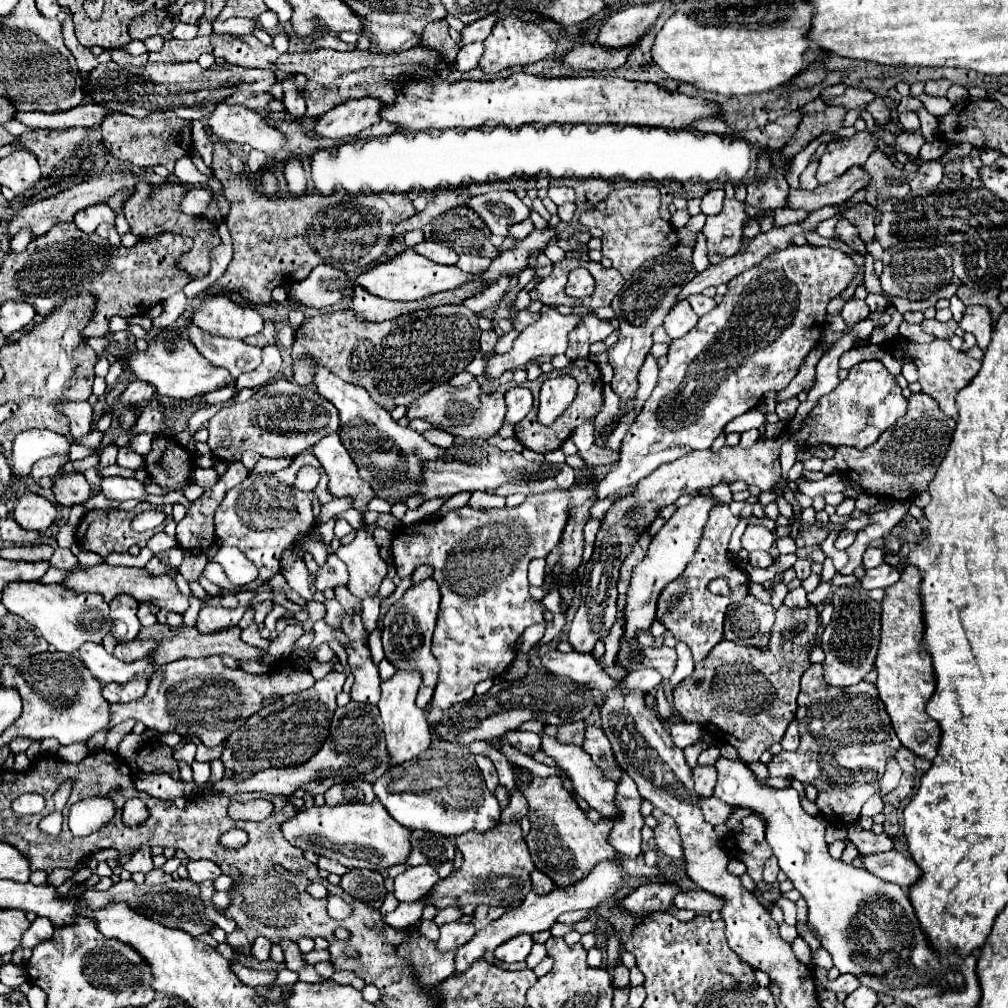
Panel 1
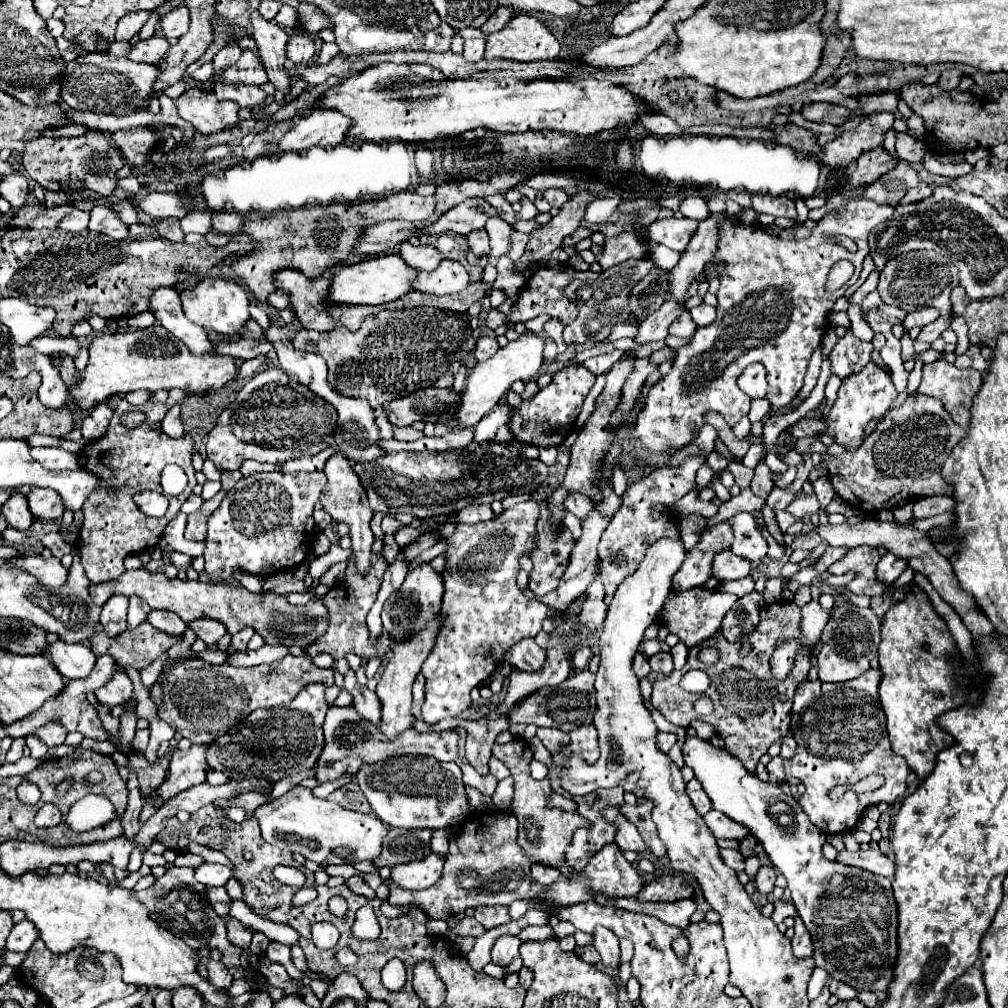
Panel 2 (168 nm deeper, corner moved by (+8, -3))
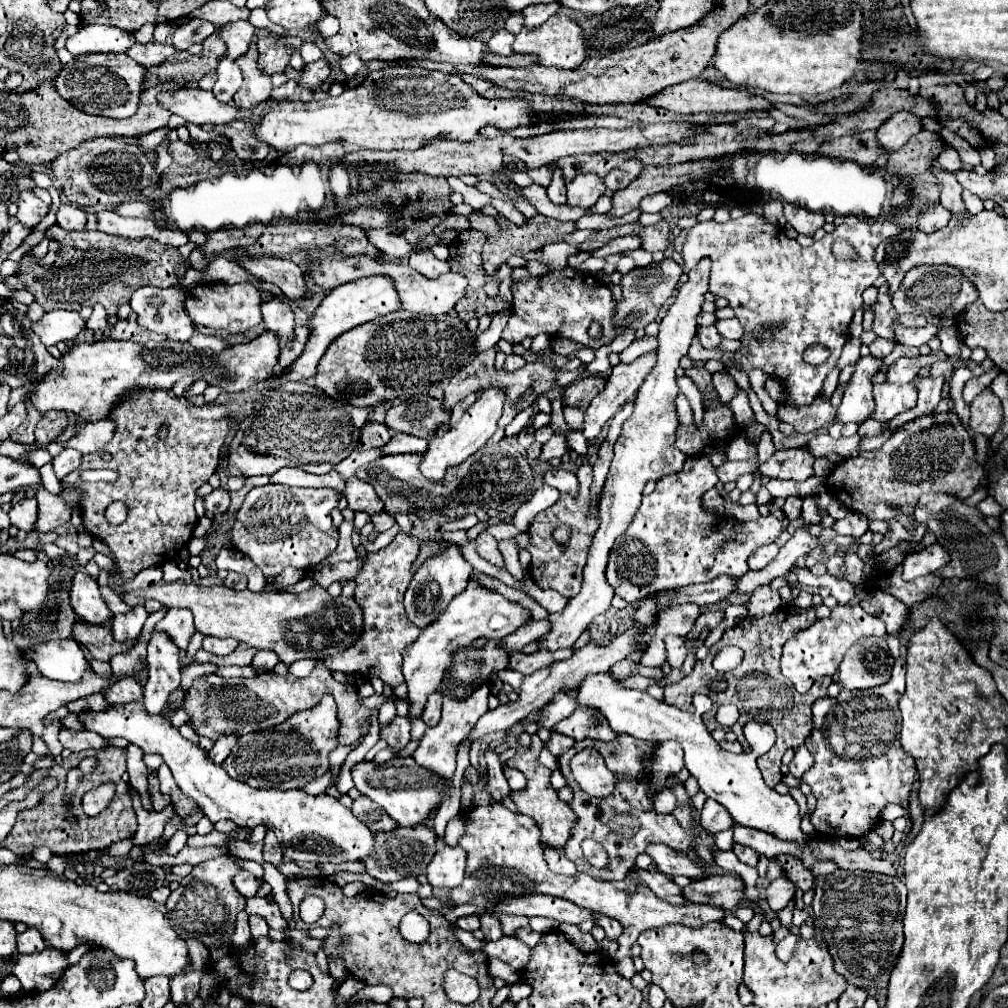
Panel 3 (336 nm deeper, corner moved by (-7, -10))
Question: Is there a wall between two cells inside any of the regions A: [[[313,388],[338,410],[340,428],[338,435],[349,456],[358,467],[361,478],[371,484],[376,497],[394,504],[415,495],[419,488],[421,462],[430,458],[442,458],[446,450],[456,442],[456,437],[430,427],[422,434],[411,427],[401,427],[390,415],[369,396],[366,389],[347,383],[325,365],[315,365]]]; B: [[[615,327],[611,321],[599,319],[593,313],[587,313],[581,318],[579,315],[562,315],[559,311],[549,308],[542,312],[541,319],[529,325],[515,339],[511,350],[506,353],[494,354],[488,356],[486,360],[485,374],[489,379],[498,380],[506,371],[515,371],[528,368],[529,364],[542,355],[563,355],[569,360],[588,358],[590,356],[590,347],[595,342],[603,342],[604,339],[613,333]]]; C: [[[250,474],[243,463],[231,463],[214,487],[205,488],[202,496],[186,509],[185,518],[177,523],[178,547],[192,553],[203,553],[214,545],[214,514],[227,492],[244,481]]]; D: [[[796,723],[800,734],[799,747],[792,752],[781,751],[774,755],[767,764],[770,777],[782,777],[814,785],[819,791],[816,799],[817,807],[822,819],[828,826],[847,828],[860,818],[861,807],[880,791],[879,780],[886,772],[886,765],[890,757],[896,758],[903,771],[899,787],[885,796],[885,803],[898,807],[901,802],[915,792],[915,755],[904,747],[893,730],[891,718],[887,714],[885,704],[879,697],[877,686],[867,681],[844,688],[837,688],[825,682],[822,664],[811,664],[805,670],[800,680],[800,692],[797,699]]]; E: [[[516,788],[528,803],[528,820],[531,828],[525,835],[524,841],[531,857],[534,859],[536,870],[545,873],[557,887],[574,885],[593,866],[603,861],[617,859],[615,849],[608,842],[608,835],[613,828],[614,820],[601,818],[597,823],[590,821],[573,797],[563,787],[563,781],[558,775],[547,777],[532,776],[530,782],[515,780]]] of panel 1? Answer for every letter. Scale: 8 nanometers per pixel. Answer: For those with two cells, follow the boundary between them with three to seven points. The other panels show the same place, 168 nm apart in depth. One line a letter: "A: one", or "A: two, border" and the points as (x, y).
A: two, border (421, 435), (433, 444), (446, 449)
B: two, border (581, 318), (568, 333), (565, 353)
C: one
D: one
E: one

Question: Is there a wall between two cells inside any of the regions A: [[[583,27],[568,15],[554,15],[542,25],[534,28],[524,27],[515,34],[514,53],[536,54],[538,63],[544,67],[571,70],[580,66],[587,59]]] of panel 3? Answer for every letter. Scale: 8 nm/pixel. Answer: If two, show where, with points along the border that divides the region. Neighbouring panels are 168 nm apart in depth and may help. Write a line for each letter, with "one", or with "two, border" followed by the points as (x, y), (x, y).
A: one

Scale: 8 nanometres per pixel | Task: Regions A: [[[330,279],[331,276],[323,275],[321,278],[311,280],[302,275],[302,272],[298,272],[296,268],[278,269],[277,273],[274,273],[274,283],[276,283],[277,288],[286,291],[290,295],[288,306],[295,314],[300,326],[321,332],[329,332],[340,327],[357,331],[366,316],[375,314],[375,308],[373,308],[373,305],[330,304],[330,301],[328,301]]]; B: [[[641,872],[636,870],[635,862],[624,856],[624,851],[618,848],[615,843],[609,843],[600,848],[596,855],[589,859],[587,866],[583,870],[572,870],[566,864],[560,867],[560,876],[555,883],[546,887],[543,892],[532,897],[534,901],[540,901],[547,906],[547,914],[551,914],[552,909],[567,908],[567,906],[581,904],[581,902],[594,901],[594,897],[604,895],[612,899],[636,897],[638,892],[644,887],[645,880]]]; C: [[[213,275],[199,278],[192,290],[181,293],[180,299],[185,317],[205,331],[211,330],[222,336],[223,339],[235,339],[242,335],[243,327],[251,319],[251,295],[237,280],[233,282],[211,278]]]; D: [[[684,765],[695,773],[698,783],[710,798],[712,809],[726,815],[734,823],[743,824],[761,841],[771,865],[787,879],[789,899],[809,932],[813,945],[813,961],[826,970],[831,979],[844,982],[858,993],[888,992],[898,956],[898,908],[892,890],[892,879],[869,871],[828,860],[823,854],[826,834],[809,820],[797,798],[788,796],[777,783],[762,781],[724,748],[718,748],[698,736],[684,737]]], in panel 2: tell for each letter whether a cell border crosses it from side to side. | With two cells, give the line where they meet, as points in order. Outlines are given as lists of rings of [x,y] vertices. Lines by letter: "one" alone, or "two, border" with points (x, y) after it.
A: one
B: one
C: one
D: one

